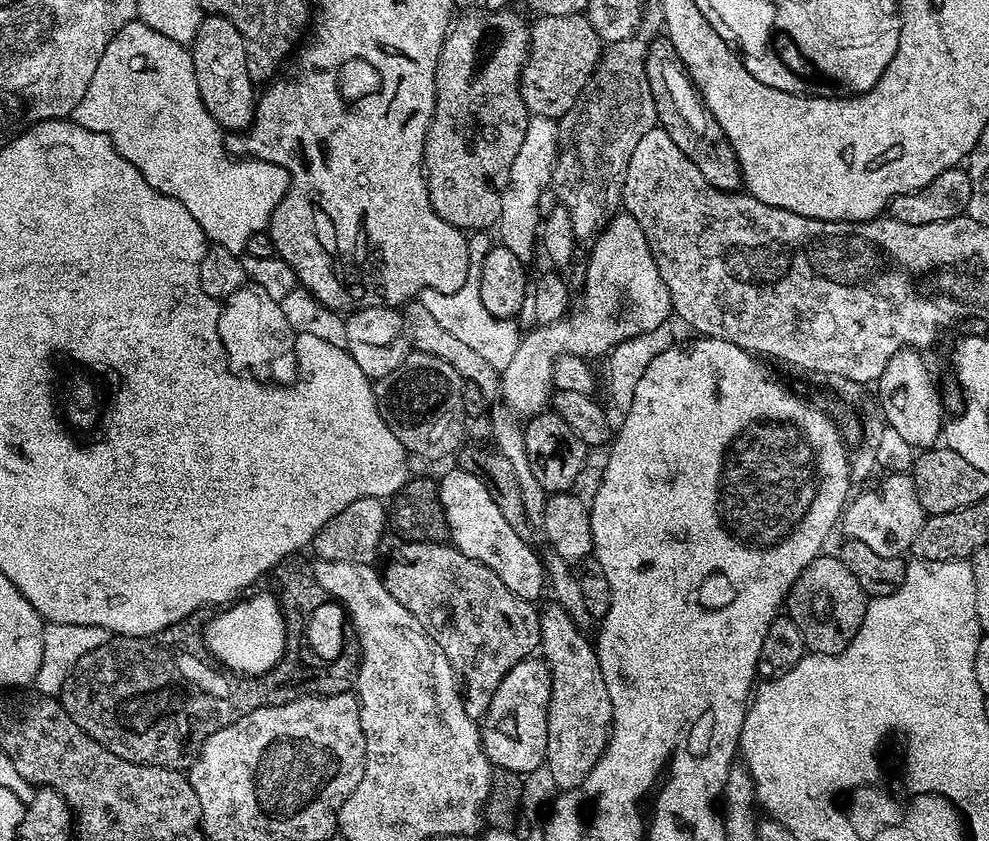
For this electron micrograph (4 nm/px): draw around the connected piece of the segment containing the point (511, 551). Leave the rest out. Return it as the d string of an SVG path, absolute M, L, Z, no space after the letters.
M453 466L444 477L438 480L440 505L446 518L448 540L452 547L466 554L466 558L474 558L474 562L482 562L482 566L490 566L514 594L523 600L539 601L540 591L546 588L544 562L539 551L531 548L529 541L514 532L506 522L505 515L498 510L498 505L491 497L491 490L485 477Z

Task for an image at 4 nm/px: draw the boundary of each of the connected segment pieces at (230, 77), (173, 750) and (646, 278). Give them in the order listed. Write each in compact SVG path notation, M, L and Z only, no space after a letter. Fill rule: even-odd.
M205 15L198 26L198 34L192 39L190 51L194 78L208 113L219 122L221 129L229 133L251 128L258 92L246 68L246 46L243 45L242 34L234 22L221 16Z
M199 619L184 624L178 630L163 632L163 635L152 636L152 639L147 640L124 640L112 636L105 645L82 654L64 682L62 703L66 714L70 714L70 718L74 718L80 729L94 738L94 742L110 750L110 754L126 758L126 762L177 770L191 768L210 734L214 734L219 727L225 728L238 722L238 718L249 711L263 708L268 695L263 679L249 679L244 675L229 674L199 665L197 655L190 647L197 624ZM247 684L252 691L252 701L244 705L244 687ZM218 704L228 704L228 716L222 717L220 721L217 721Z
M617 211L616 215L608 221L604 231L591 241L588 265L586 266L586 282L582 289L582 295L584 297L581 298L580 305L576 309L573 307L563 318L549 324L537 323L533 332L526 333L521 338L520 345L513 350L508 365L502 368L499 373L502 400L504 396L505 402L509 404L507 407L517 417L535 416L537 412L543 412L549 407L550 397L554 391L552 387L554 362L560 356L593 358L592 356L602 355L601 357L603 357L630 338L647 336L663 329L660 327L667 322L668 316L673 315L670 290L666 290L666 282L662 282L658 262L650 250L650 242L646 238L642 226L638 226L638 222L629 212Z

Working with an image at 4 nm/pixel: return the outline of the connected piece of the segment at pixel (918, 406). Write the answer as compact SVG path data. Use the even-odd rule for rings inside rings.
M915 348L898 350L898 354L886 362L886 370L882 370L879 380L874 384L876 396L880 399L878 408L884 415L885 425L893 427L915 450L933 447L941 439L946 423L946 404L942 392L940 396L927 362L919 355L923 356Z

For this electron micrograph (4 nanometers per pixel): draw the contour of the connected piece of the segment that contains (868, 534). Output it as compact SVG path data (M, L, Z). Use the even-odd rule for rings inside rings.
M888 474L883 478L871 490L861 491L861 496L853 495L849 499L839 527L844 528L847 539L863 542L870 550L882 554L882 558L903 557L911 549L914 538L918 538L926 513L922 502L918 502L918 490L914 490L911 475Z

